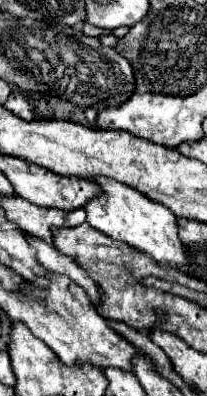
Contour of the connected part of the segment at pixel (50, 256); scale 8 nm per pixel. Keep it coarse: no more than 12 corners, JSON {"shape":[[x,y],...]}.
{"shape":[[25,232],[45,270],[69,276],[99,304],[99,288],[75,260]]}

